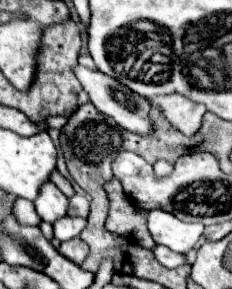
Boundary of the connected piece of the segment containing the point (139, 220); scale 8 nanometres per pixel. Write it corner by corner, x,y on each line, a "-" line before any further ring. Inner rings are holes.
112,178
104,188
106,188
106,192
110,196
110,202
112,202
110,204
110,214
108,214
108,220
106,220
106,228
110,232
132,238
134,242
138,242
144,248
154,248
156,242
152,240
152,236
148,232
148,226
144,224
146,212
140,210
138,206
134,206
126,198
120,180

